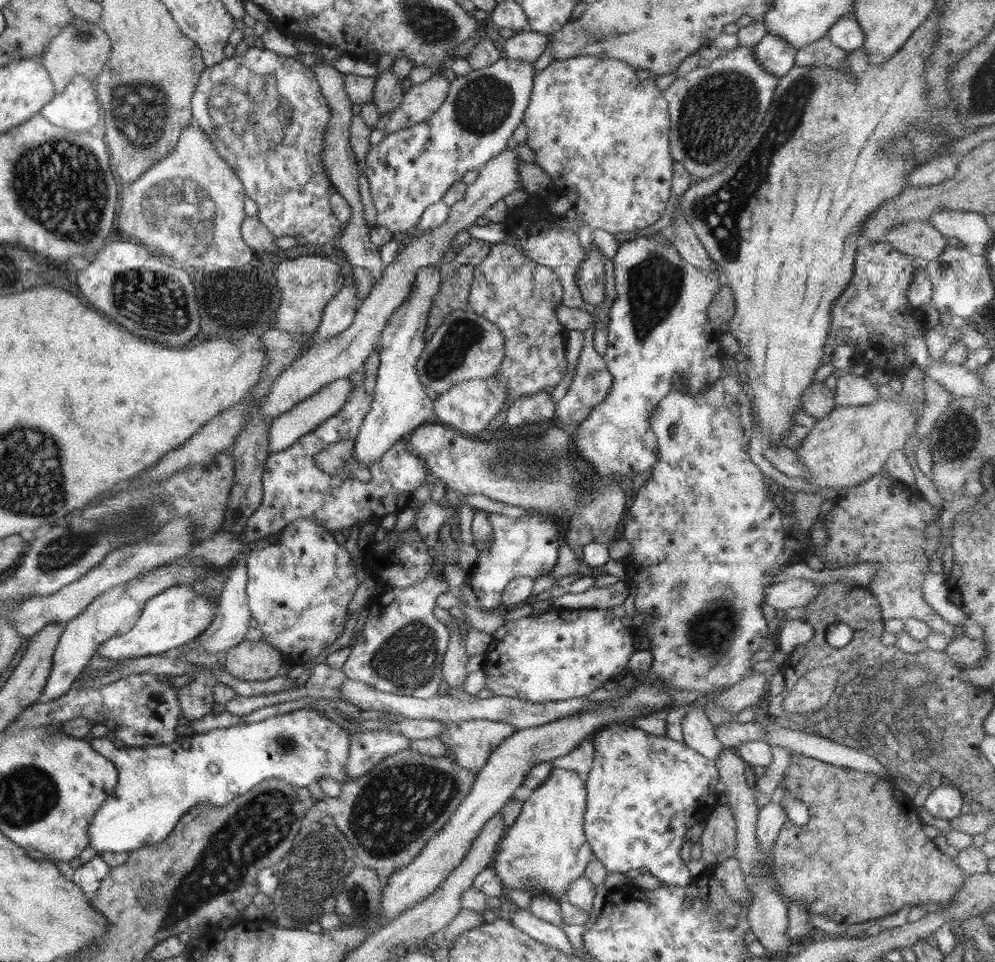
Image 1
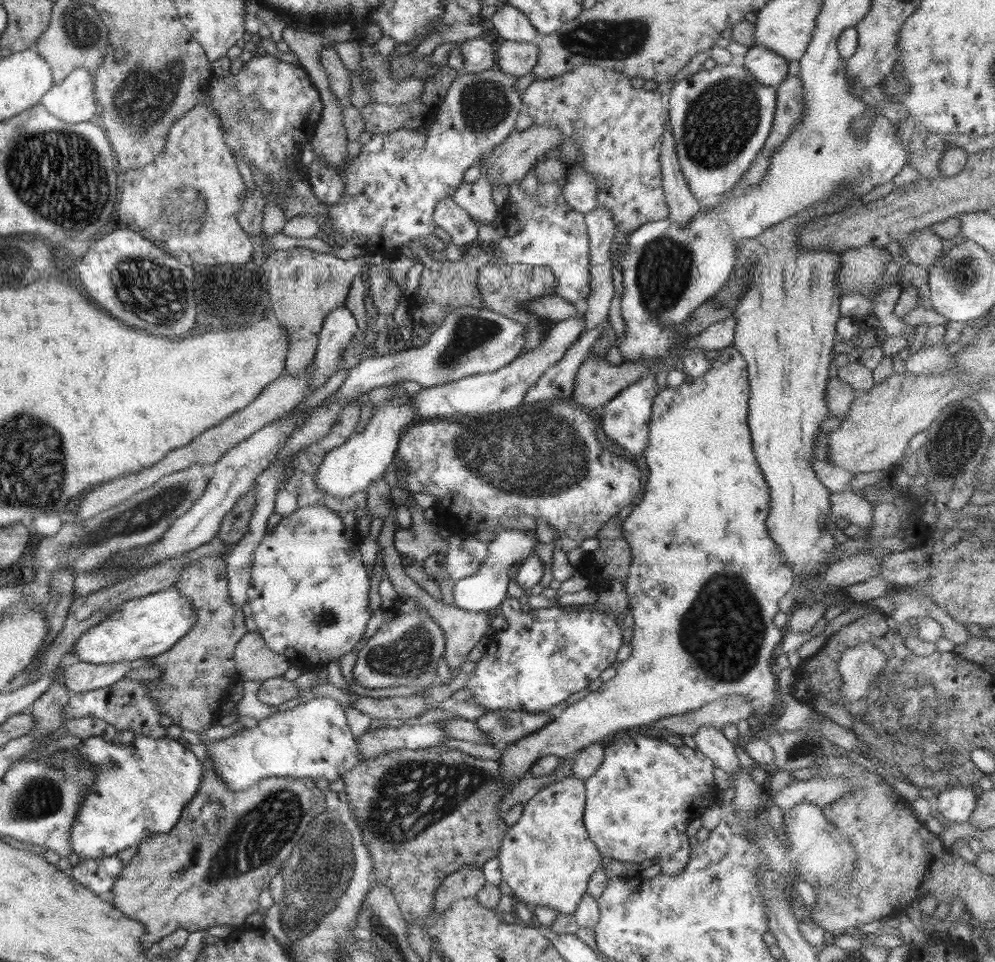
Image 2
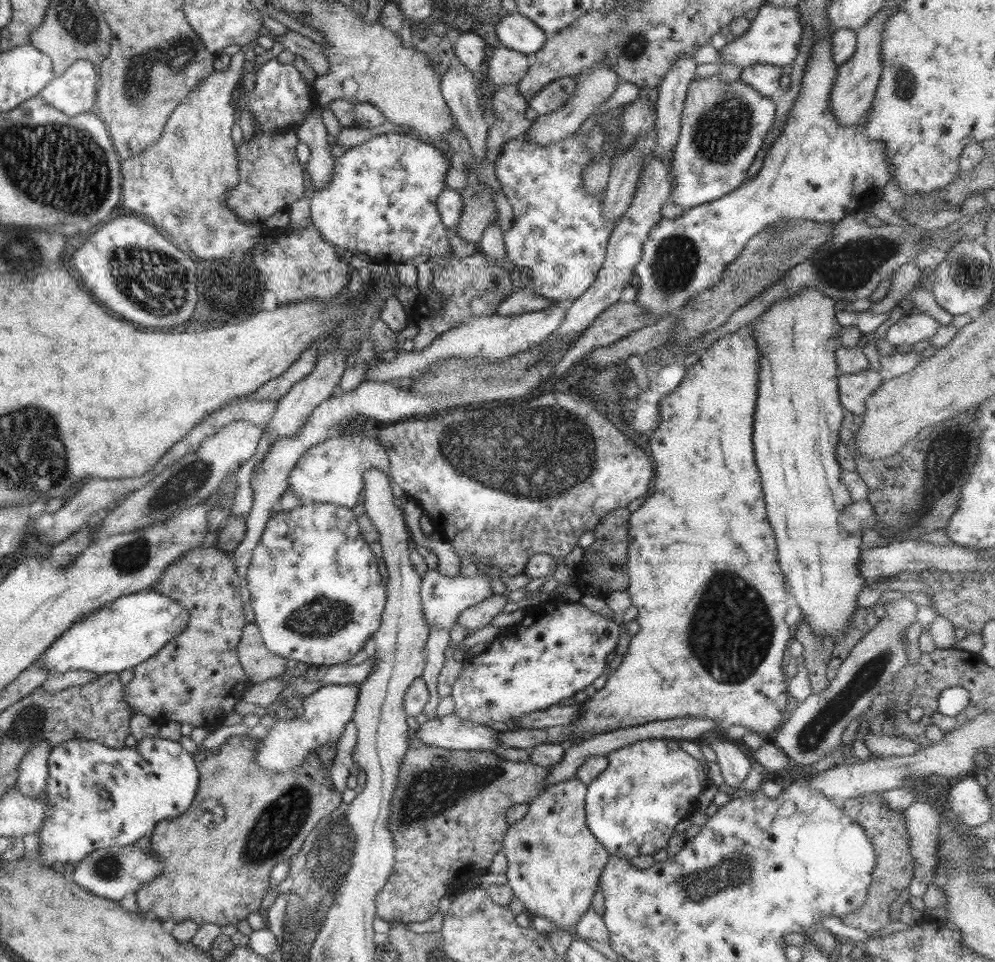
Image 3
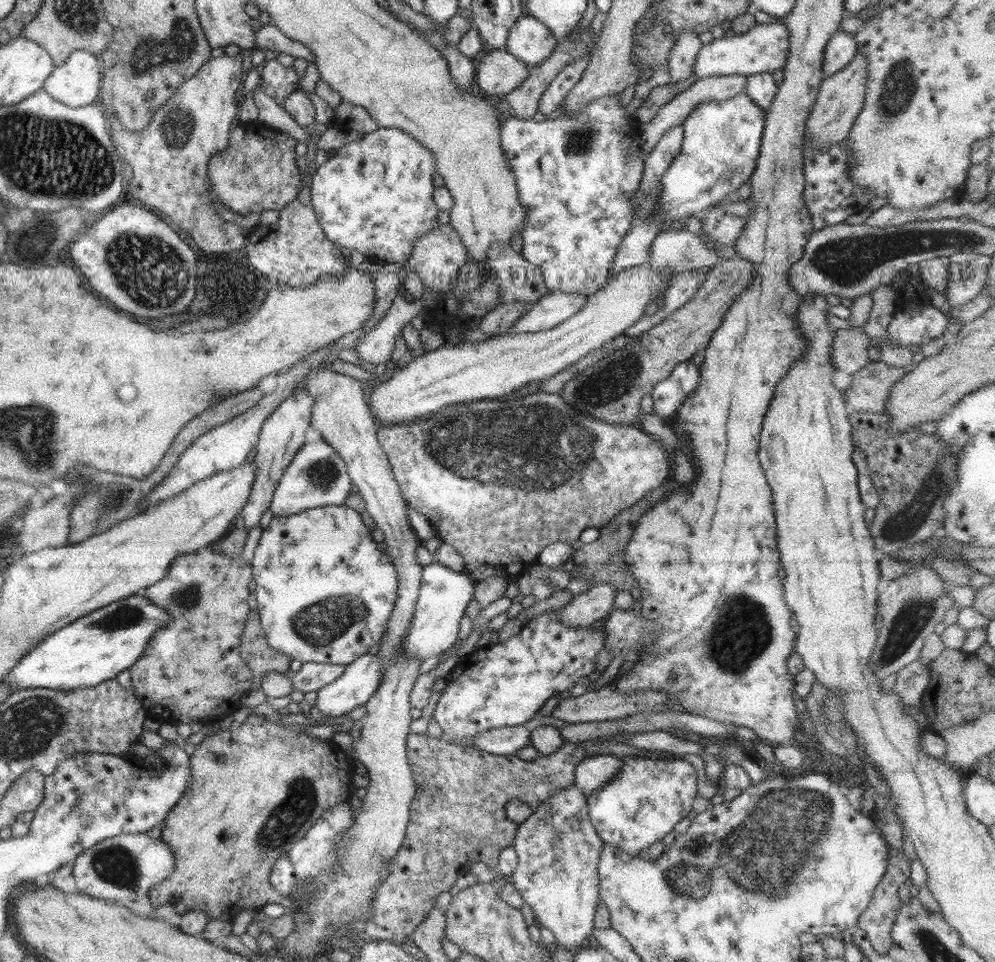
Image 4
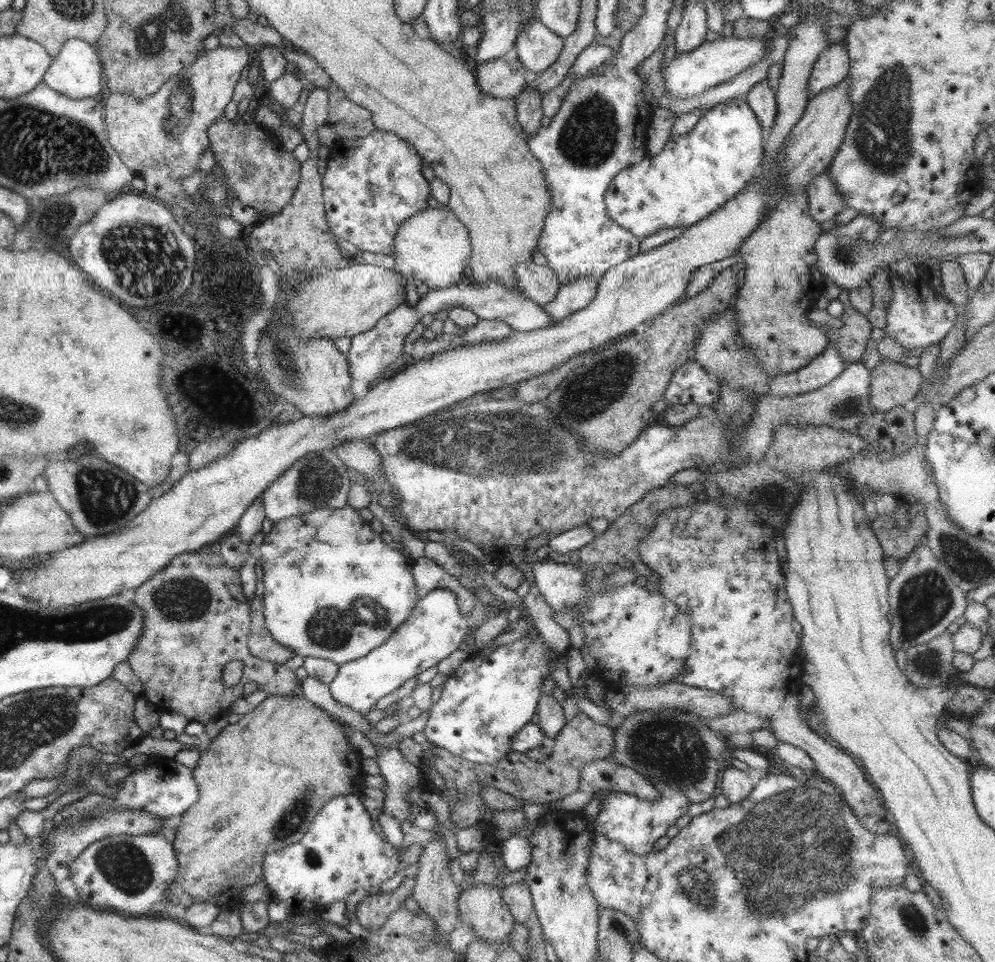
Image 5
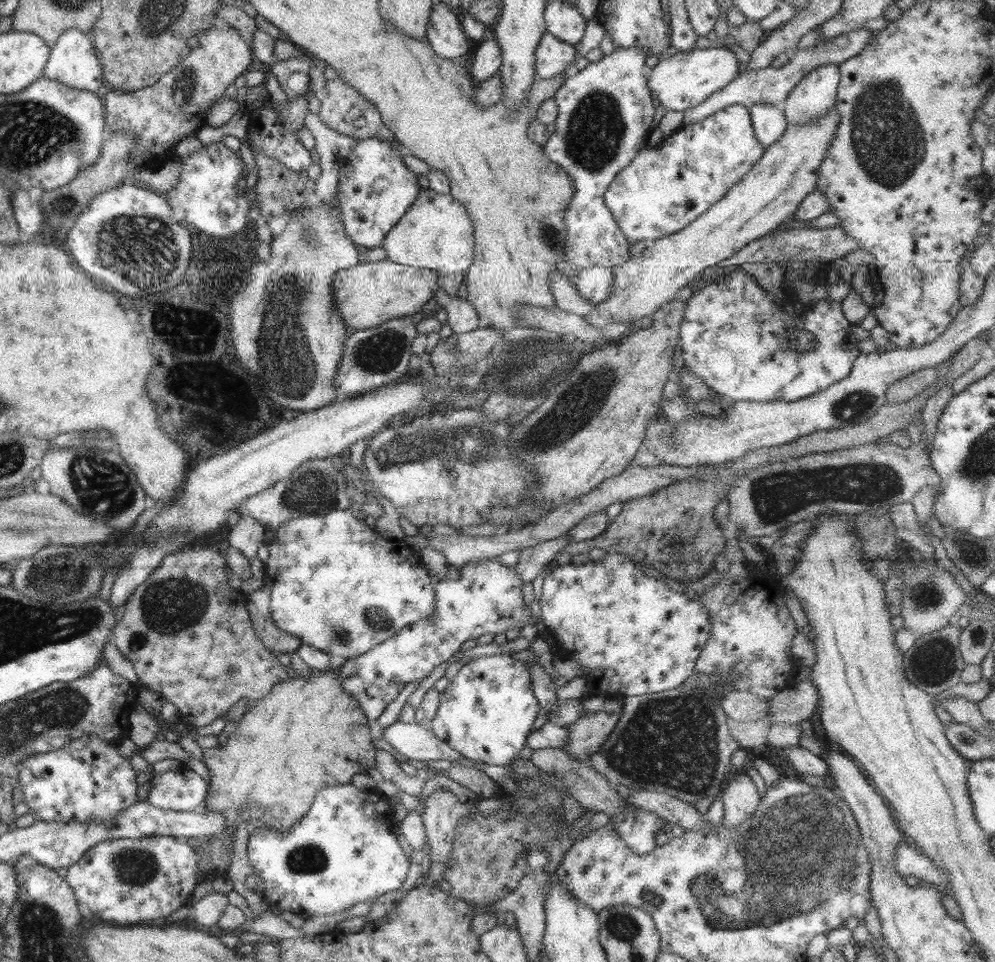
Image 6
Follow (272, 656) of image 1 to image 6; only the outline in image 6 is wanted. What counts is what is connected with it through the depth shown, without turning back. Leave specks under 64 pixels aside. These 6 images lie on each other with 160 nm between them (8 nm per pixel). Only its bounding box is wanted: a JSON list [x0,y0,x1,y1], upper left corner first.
[246,585,302,654]

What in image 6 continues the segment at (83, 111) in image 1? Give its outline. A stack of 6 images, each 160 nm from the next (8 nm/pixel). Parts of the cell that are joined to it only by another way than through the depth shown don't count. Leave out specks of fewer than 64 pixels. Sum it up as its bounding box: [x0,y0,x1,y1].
[43,28,106,93]

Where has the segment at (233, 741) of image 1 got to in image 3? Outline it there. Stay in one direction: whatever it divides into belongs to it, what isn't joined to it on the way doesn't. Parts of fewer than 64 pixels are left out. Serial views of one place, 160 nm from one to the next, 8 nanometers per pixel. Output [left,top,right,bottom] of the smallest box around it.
[36,684,360,869]

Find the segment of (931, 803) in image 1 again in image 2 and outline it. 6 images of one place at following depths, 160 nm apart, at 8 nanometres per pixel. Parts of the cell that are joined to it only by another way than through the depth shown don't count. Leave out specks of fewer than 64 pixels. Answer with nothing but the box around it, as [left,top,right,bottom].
[934,785,977,823]

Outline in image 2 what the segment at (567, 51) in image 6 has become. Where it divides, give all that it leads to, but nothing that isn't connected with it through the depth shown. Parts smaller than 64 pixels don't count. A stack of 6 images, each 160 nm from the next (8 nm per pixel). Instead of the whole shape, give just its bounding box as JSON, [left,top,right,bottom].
[489,3,540,43]

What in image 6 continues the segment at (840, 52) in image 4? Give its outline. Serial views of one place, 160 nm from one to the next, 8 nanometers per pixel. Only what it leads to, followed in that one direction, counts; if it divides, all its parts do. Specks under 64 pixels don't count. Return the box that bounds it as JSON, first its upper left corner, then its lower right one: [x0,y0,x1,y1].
[784,65,841,123]

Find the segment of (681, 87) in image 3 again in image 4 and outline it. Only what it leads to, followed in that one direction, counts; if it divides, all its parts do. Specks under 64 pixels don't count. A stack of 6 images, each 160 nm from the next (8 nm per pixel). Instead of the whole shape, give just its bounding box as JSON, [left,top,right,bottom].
[669,29,702,83]

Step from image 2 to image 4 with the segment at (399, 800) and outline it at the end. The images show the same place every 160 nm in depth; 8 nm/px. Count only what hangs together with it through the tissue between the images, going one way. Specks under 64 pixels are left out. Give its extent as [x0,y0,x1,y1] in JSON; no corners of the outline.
[361,733,720,945]

